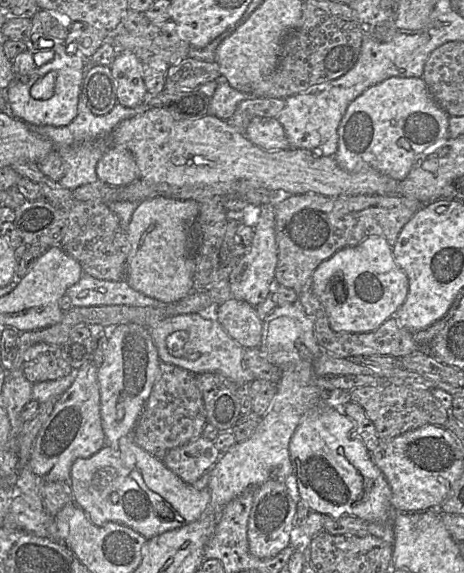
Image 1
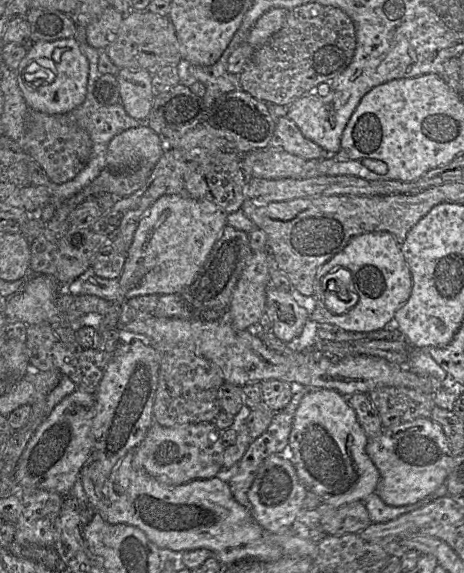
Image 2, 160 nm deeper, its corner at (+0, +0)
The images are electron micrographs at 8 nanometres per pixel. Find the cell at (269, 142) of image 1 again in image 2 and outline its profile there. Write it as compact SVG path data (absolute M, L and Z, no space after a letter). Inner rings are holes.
M280 117L276 120L274 131L274 145L284 151L305 158L325 158L327 152L313 141L305 138L296 124L288 117Z

